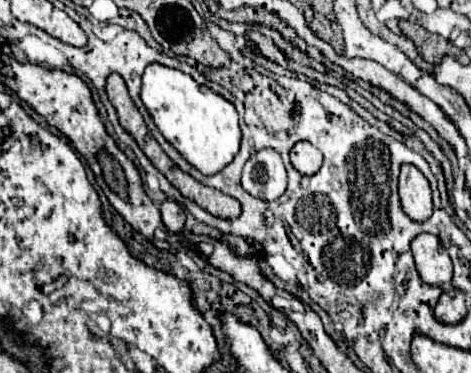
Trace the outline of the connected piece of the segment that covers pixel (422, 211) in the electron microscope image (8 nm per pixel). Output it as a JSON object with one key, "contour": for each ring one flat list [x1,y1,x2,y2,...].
{"contour":[[405,164,399,174,399,200,403,212,415,222,425,222,433,212,429,182,411,164]]}

